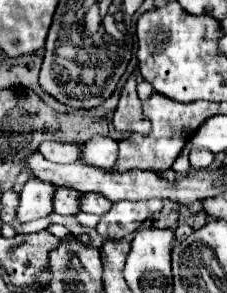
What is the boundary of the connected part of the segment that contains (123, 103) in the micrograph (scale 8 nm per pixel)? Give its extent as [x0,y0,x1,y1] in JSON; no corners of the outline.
[113,74,151,136]

